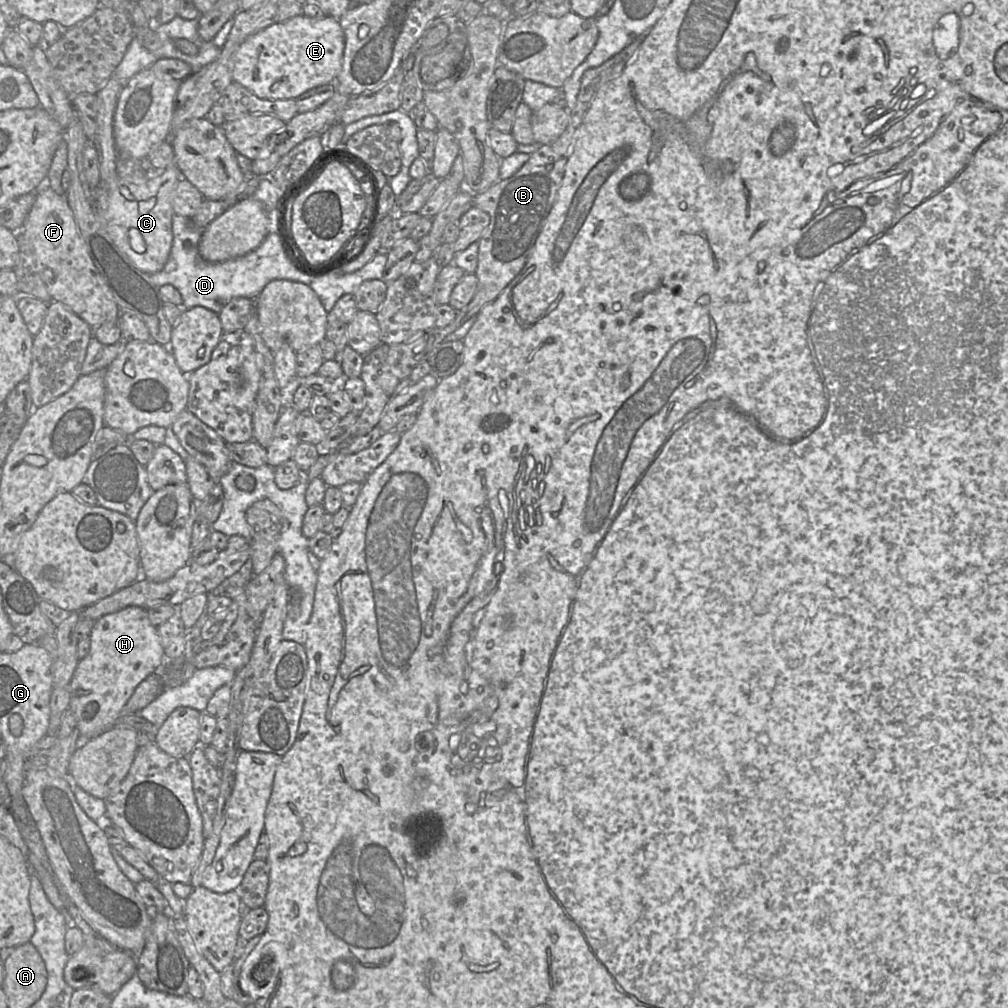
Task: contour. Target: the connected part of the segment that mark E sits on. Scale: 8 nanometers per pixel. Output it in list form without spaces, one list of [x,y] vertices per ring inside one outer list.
[[[300,14],[250,35],[235,53],[232,78],[261,99],[296,99],[310,89],[336,81],[342,69],[344,49],[345,36],[337,19],[329,15],[316,19]]]

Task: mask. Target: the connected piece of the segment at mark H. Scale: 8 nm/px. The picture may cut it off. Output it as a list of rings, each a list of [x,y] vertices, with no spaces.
[[[128,606],[97,619],[90,633],[89,653],[78,661],[68,689],[70,691],[68,709],[71,709],[76,717],[82,740],[89,740],[113,727],[124,713],[124,707],[136,687],[147,676],[163,669],[165,660],[164,647],[161,644],[157,627],[149,620],[148,609]]]

